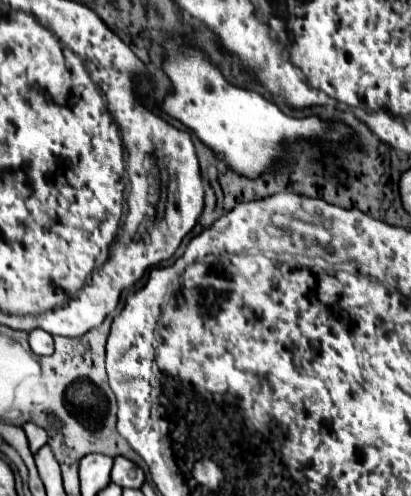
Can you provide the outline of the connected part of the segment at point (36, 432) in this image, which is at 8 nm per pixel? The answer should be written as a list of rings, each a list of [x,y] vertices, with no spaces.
[[[26,422],[22,428],[24,428],[26,436],[28,436],[28,442],[30,442],[30,450],[32,452],[36,452],[38,448],[42,448],[46,444],[46,436],[48,434],[44,432],[44,428],[40,428],[40,426],[32,424],[32,422]]]

